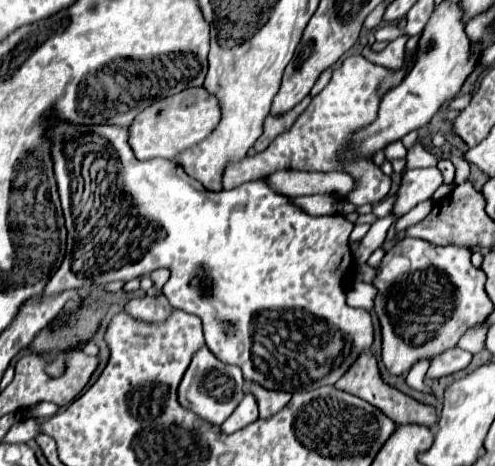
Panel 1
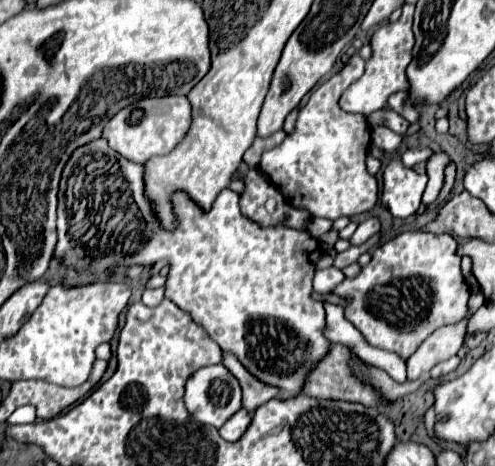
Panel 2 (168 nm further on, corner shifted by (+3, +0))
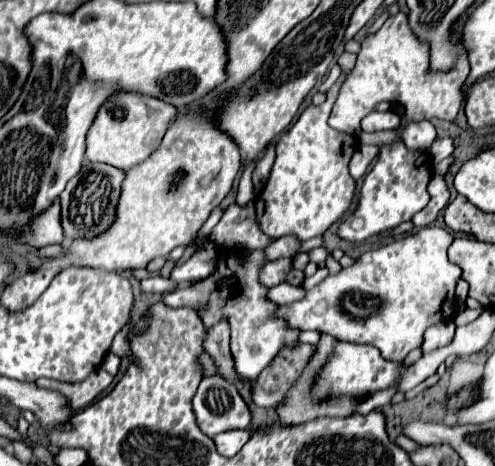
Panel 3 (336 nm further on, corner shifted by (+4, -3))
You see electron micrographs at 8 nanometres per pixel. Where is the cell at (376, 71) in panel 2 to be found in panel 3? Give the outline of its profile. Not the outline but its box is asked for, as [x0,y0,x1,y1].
[328,11,470,146]

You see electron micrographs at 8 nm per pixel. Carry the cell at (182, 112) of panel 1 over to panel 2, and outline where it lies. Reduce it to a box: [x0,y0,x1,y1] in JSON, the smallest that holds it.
[101,95,191,163]

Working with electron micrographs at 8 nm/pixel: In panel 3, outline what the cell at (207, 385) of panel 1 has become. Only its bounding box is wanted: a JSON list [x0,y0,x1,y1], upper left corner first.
[192,374,250,438]

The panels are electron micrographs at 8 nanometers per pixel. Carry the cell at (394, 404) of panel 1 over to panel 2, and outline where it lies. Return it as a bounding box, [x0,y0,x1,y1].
[301,343,385,407]

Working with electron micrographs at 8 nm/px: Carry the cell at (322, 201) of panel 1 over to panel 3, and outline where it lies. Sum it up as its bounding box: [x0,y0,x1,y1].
[210,198,274,248]

